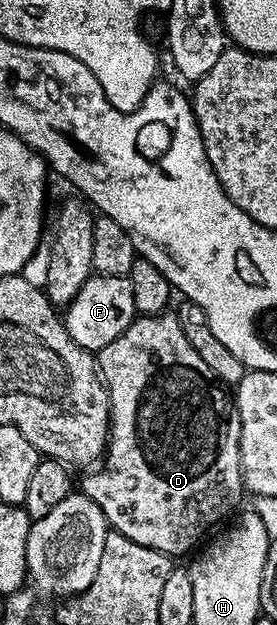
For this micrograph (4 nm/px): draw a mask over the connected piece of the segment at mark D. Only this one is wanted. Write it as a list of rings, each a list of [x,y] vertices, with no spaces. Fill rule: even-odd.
[[[175,313],[145,314],[137,316],[135,320],[118,336],[118,340],[110,340],[106,348],[96,354],[96,365],[104,386],[108,389],[108,407],[110,408],[110,433],[108,435],[108,449],[102,459],[101,470],[93,469],[84,479],[79,479],[79,493],[86,495],[98,508],[102,508],[104,519],[115,533],[126,536],[126,540],[134,540],[134,544],[142,544],[142,548],[154,548],[158,552],[169,556],[184,554],[192,550],[200,542],[200,537],[211,526],[216,526],[240,502],[240,494],[245,493],[244,477],[240,471],[240,421],[233,395],[226,389],[224,383],[210,372],[209,366],[194,352],[190,340],[186,340],[186,332],[182,332],[182,324]]]

